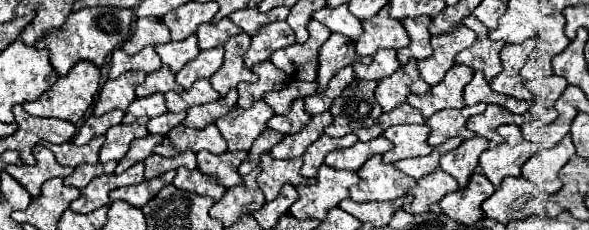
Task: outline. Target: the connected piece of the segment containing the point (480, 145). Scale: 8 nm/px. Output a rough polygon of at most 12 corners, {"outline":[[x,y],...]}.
{"outline":[[486,138],[464,140],[440,158],[440,168],[452,174],[460,188],[478,166],[490,144]]}

